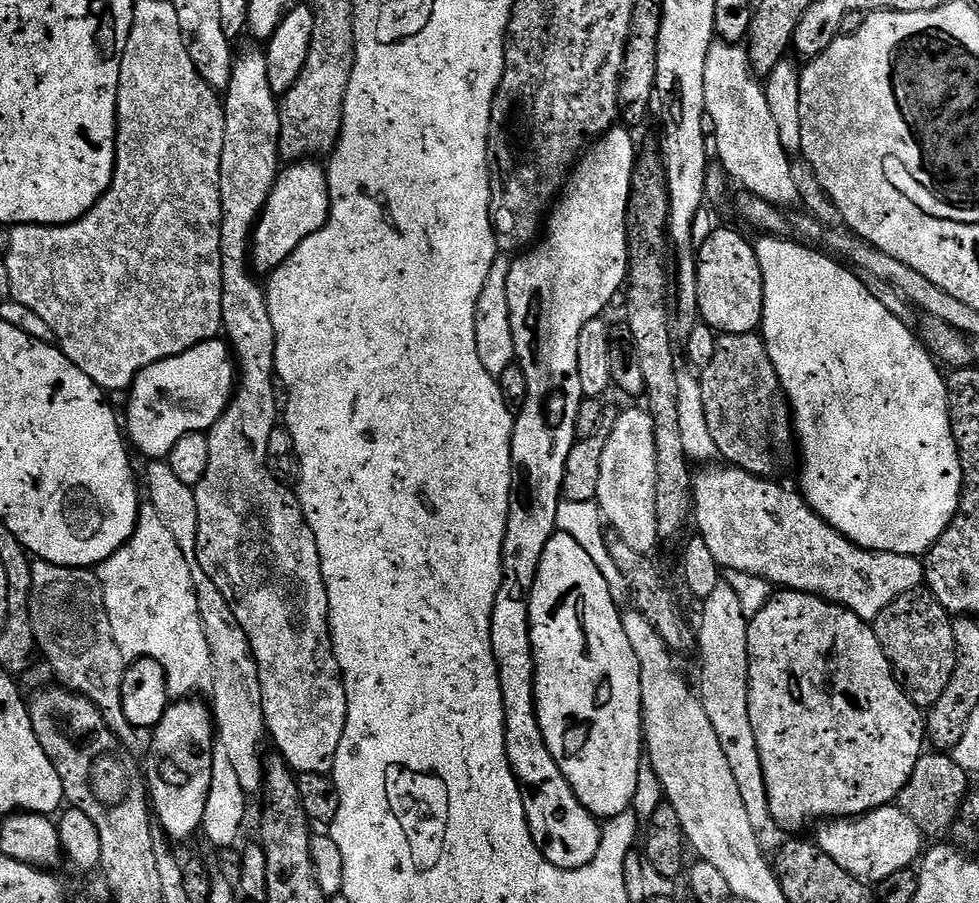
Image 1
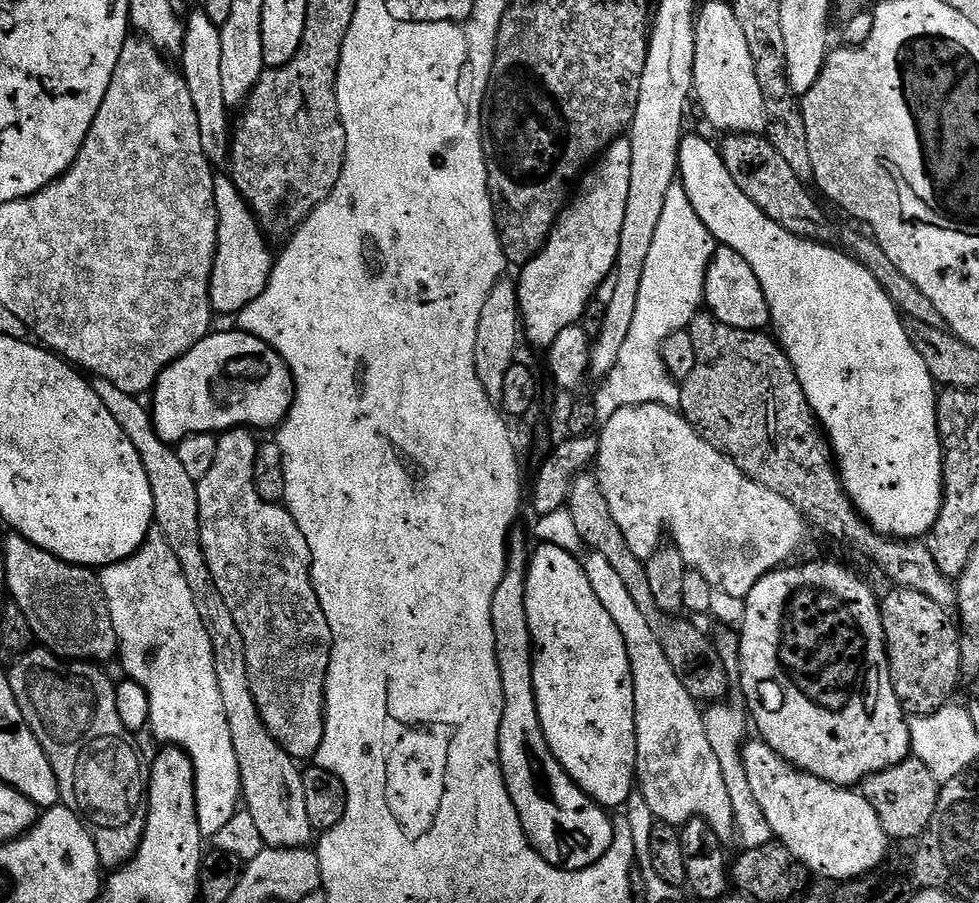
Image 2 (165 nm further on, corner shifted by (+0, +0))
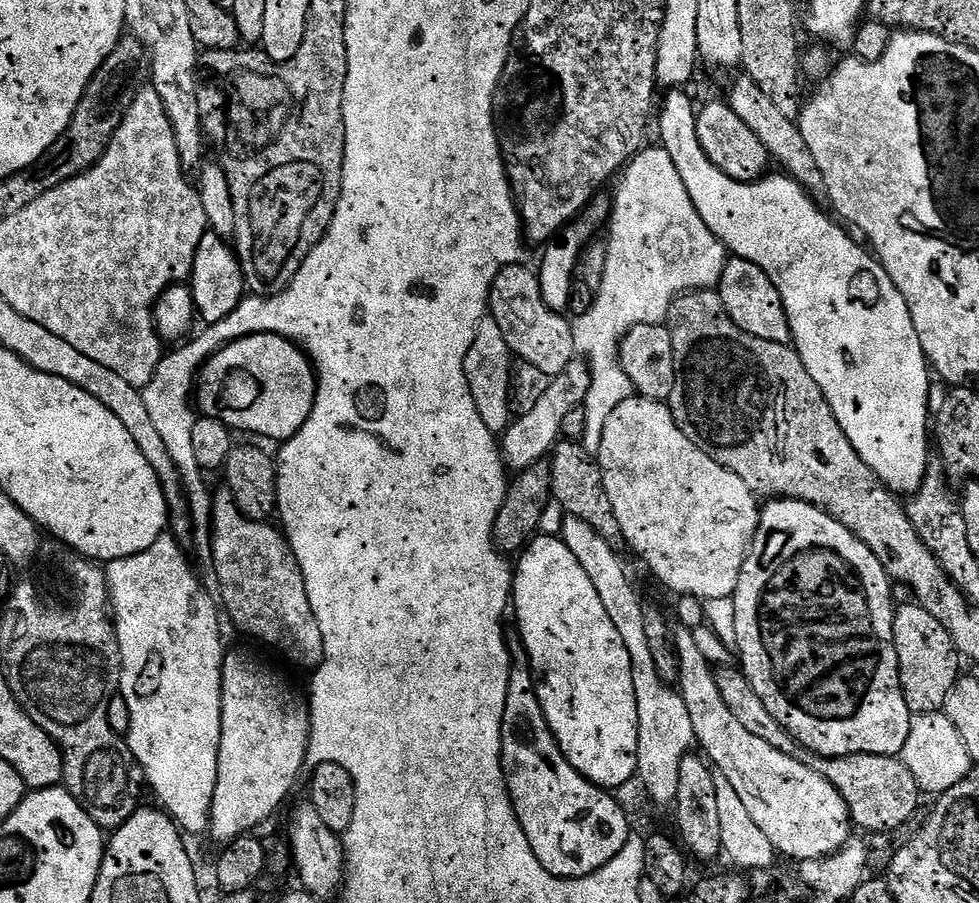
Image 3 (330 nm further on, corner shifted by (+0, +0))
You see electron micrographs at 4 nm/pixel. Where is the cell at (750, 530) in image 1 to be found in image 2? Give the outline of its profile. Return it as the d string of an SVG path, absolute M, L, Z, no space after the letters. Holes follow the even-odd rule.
M633 404L631 408L618 410L614 418L603 421L601 428L598 432L600 455L595 467L600 468L598 479L602 494L606 494L606 506L610 506L610 514L614 514L614 522L618 522L622 538L626 538L626 546L630 546L640 560L646 562L661 547L660 535L665 524L672 528L671 543L676 545L689 569L703 574L713 589L743 600L763 576L785 567L803 546L810 530L804 515L786 502L782 494L766 490L766 486L751 480L735 462L714 450L677 409L661 404Z

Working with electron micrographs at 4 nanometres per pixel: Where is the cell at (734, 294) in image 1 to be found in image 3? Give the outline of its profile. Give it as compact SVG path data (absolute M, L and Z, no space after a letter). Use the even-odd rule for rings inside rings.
M739 258L725 259L722 278L718 285L722 298L722 306L726 306L726 314L746 334L754 334L754 338L762 338L766 342L792 344L790 322L786 318L786 310L774 282L766 278L766 274L754 262L746 262Z

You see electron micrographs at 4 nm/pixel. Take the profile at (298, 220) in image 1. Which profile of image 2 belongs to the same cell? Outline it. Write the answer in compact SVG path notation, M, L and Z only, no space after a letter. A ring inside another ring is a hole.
M214 175L214 202L216 203L216 213L218 214L218 242L216 243L216 257L212 267L212 277L210 278L210 302L213 313L224 316L235 317L243 308L250 306L262 290L270 282L270 274L274 263L274 252L268 249L269 237L260 226L252 208L244 201L242 194L236 189L236 183L232 181L231 175Z

